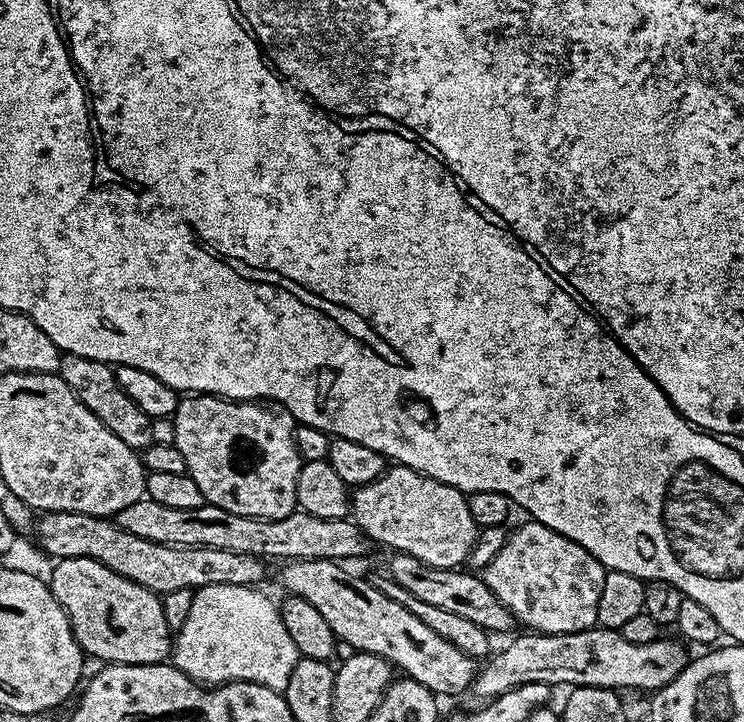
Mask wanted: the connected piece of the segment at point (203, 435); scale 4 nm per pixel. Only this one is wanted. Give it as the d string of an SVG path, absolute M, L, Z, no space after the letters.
M188 394L181 399L176 408L174 417L176 421L175 446L182 452L185 458L185 466L190 478L198 482L198 490L202 490L207 503L218 506L222 510L230 510L230 514L242 514L250 518L262 518L263 520L277 520L286 518L292 512L297 511L296 487L298 486L298 474L300 473L300 451L296 445L296 429L298 421L292 417L290 410L279 402L257 402L254 400L227 400L225 396L210 396L207 394Z

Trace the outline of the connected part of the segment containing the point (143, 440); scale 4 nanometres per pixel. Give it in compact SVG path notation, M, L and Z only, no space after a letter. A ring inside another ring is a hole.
M65 355L62 360L63 377L75 390L75 396L102 421L107 428L116 433L131 448L143 450L152 443L151 417L133 402L121 388L116 387L113 369L97 360L86 361L81 356ZM92 368L92 372L88 372Z

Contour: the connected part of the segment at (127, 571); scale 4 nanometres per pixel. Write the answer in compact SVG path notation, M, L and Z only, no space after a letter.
M45 512L39 517L35 532L41 546L52 558L94 558L94 562L102 562L102 566L122 574L122 578L130 578L130 582L157 594L223 584L247 588L263 585L266 564L261 557L210 546L195 548L150 542L146 538L138 538L138 534L122 530L111 519L102 516L81 512Z

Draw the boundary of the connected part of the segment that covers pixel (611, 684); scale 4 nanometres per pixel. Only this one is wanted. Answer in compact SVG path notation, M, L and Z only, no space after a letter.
M597 626L570 634L528 630L523 634L525 636L510 641L504 652L496 652L484 665L489 664L485 668L483 665L477 671L470 689L471 695L477 696L477 701L490 701L495 696L506 694L512 688L520 688L523 684L568 684L567 686L572 688L655 690L678 678L678 674L682 674L690 661L690 654L683 648L685 645L679 639L676 641L659 638L646 642L645 645L638 645L635 642L628 642L622 632L615 628Z

